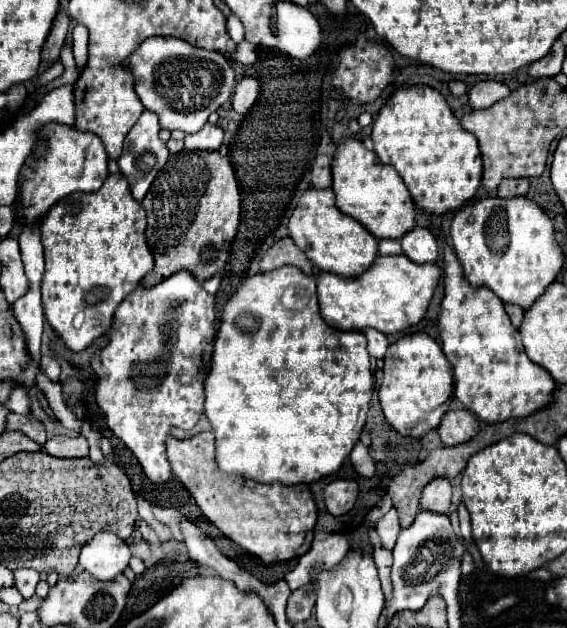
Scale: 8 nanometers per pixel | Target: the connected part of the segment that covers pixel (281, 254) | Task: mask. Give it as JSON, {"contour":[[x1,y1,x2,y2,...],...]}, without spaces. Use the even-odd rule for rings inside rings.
{"contour":[[283,238,279,242,275,242,261,258,259,262,259,272,271,272,275,268,281,268,285,264,297,266,303,274,313,276,313,264,307,260,307,256,295,246,295,242,291,238]]}

